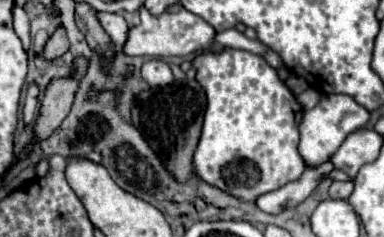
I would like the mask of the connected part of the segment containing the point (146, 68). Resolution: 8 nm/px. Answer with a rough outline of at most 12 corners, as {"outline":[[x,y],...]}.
{"outline":[[162,60],[142,66],[142,76],[152,88],[174,84],[170,66]]}

